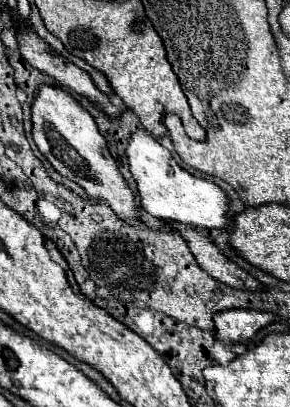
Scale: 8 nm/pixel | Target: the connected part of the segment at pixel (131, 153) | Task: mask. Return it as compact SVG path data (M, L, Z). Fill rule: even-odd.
M139 129L131 135L131 141L129 141L129 147L127 147L127 159L129 159L129 167L131 167L131 173L137 181L137 191L141 195L141 203L143 203L143 209L157 217L157 219L173 219L173 221L179 221L179 223L187 223L187 225L195 225L195 227L203 227L203 229L221 229L221 231L231 231L233 229L233 217L229 215L231 211L231 199L229 195L213 181L205 179L205 177L195 177L191 175L189 171L181 169L173 155L145 129Z

